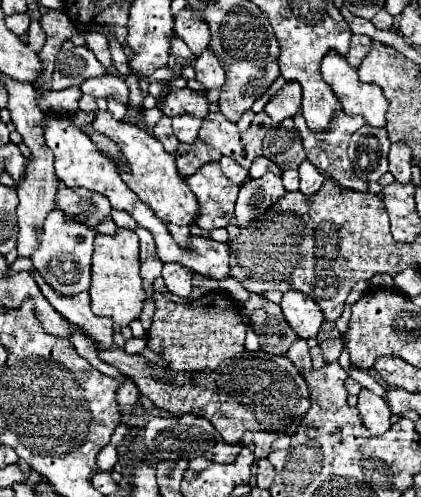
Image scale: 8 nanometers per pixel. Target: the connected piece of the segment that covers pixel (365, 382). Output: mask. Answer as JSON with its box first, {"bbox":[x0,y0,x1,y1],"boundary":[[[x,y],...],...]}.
{"bbox":[349,369,386,397],"boundary":[[[353,369],[349,376],[356,381],[358,381],[363,387],[373,391],[376,395],[380,397],[384,397],[386,394],[386,389],[380,385],[377,381],[375,381],[367,371],[361,369]]]}

